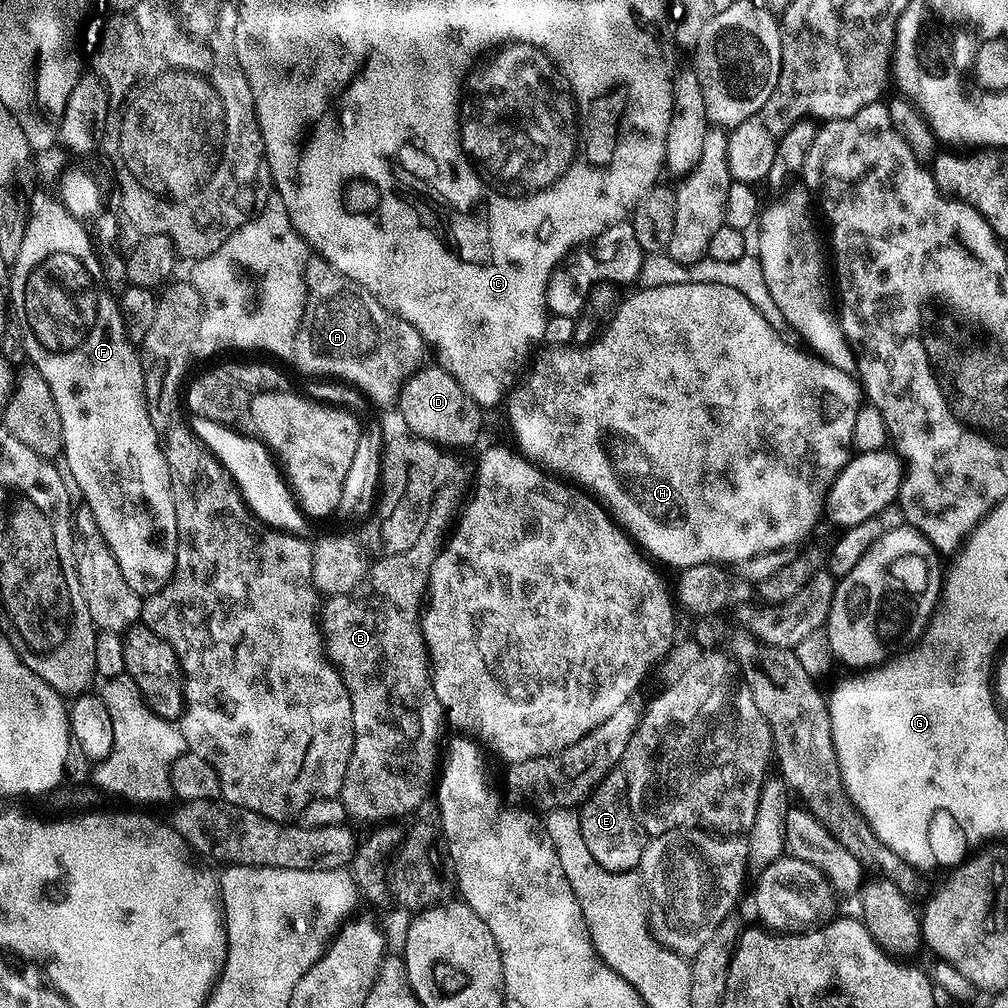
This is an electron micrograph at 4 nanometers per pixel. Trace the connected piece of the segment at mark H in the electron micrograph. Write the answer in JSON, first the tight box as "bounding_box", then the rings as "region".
{"bounding_box":[506,284,862,570],"region":[[[656,284],[633,296],[625,295],[612,319],[589,344],[548,348],[531,361],[526,375],[506,400],[508,424],[516,435],[515,447],[533,464],[599,500],[608,509],[608,515],[653,561],[669,564],[675,570],[699,564],[732,566],[752,555],[799,545],[804,542],[799,540],[815,530],[820,516],[822,520],[832,483],[854,455],[852,439],[860,416],[862,385],[853,373],[838,370],[811,351],[795,348],[790,341],[783,340],[776,327],[741,292],[721,284]]]}

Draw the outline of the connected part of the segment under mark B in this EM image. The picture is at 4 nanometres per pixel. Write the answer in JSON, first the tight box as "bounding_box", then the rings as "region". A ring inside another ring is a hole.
{"bounding_box":[322,482,465,822],"region":[[[456,482],[444,484],[436,492],[436,497],[432,500],[430,514],[426,518],[426,526],[422,534],[418,534],[418,542],[410,546],[410,550],[402,550],[393,556],[381,555],[380,560],[373,559],[368,565],[367,572],[364,573],[362,582],[354,586],[341,596],[333,596],[327,601],[328,605],[322,608],[322,645],[326,656],[331,660],[332,665],[340,671],[341,678],[344,679],[344,685],[347,686],[348,692],[352,696],[352,721],[354,722],[354,746],[350,754],[350,762],[346,766],[346,778],[342,782],[342,790],[338,799],[346,806],[349,817],[356,820],[384,820],[380,822],[392,822],[395,816],[408,816],[415,808],[420,808],[424,804],[424,799],[431,797],[434,792],[434,785],[438,780],[438,769],[436,770],[436,759],[440,756],[440,731],[446,728],[446,713],[440,700],[436,696],[436,690],[432,685],[432,669],[430,663],[428,646],[424,641],[424,626],[422,623],[422,609],[426,604],[428,594],[428,579],[430,572],[436,562],[436,556],[439,555],[440,549],[446,540],[446,533],[453,523],[454,517],[461,511],[462,501],[465,499],[464,492],[456,485]]]}

